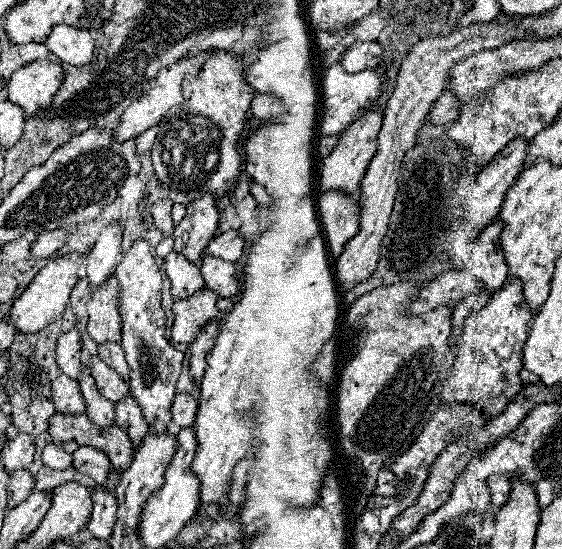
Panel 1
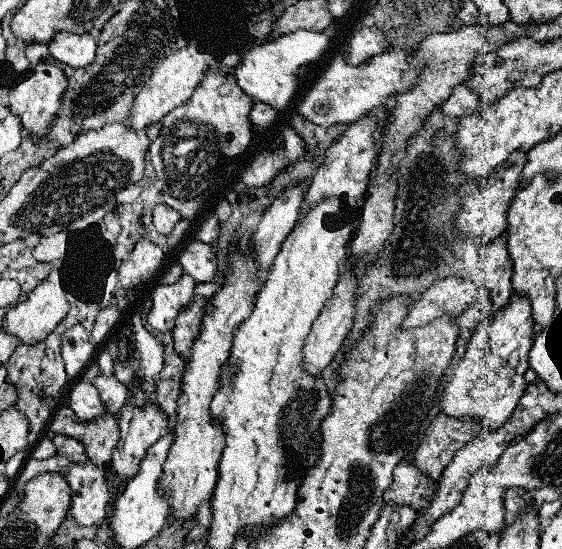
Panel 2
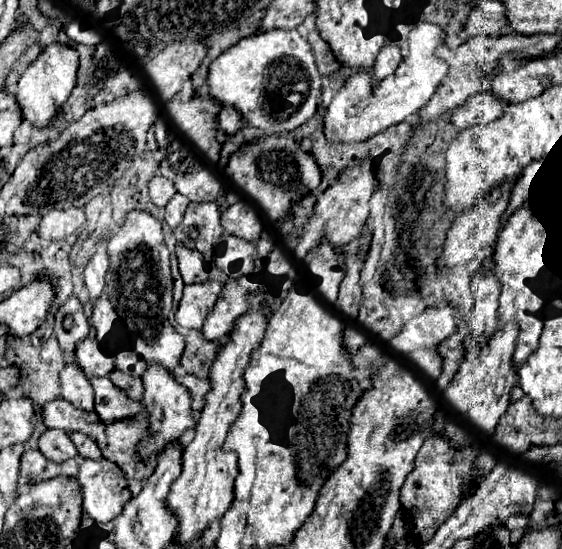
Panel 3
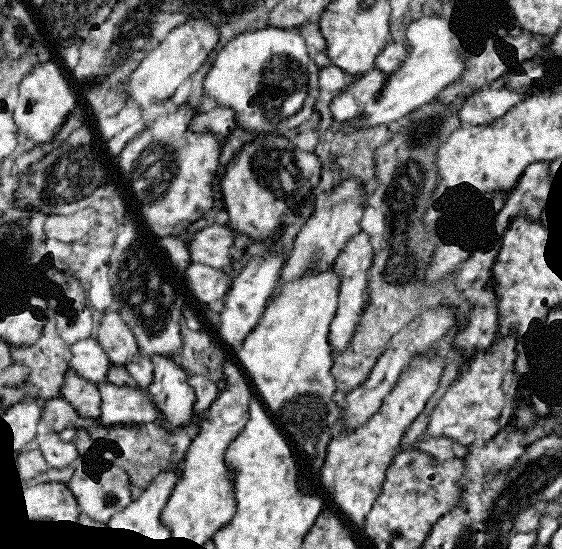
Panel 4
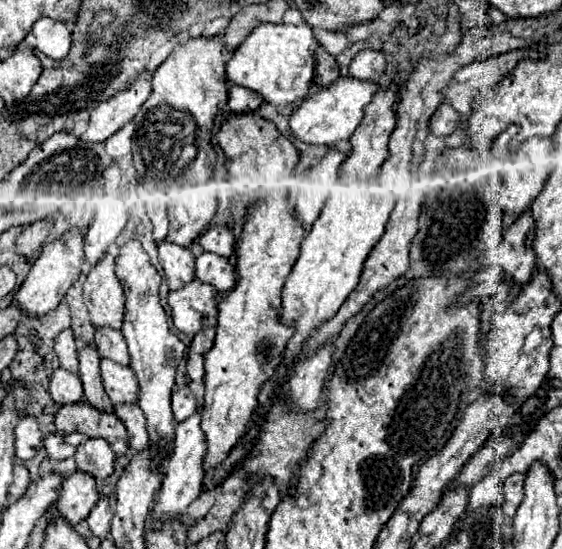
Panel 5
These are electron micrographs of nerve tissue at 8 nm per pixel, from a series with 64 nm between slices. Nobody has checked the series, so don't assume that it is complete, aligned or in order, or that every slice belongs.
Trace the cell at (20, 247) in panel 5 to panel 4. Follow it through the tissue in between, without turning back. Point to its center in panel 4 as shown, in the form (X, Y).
(68, 228)

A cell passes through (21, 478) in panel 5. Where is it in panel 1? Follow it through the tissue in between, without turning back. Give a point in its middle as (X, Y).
(21, 488)

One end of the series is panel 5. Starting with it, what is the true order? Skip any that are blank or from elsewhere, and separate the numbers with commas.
5, 1, 2, 3, 4

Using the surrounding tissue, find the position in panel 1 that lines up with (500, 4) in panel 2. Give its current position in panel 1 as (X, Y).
(494, 2)

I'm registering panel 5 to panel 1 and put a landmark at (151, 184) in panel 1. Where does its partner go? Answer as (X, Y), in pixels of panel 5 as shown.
(128, 182)

